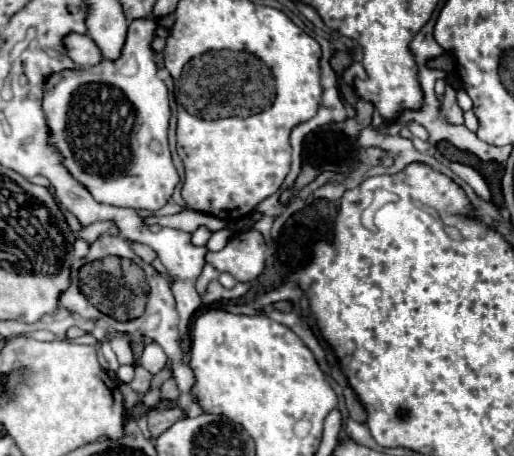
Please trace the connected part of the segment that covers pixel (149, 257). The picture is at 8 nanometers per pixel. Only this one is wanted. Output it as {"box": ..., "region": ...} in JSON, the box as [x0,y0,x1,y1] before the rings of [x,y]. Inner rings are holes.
{"box":[131,242,157,262],"region":[[[131,242],[131,248],[133,248],[133,252],[139,256],[139,258],[143,258],[145,262],[153,262],[155,258],[157,258],[157,254],[149,248],[149,246],[145,246],[145,244],[139,244],[139,242]]]}

